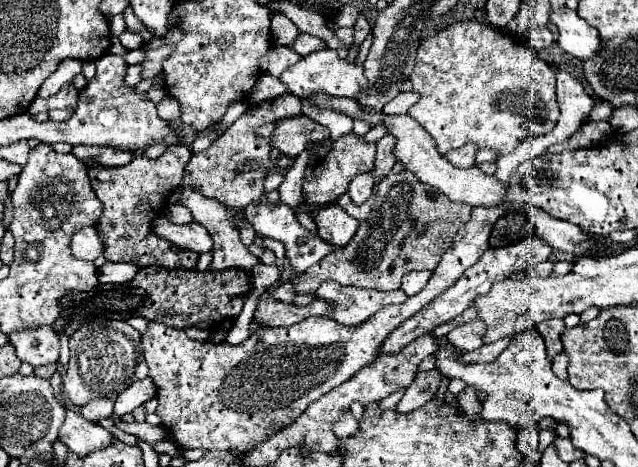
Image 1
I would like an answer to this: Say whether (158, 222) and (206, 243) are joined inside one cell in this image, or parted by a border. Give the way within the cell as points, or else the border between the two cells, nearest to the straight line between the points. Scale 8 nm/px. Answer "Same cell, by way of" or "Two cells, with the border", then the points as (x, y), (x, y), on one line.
Same cell, by way of (181, 230)

